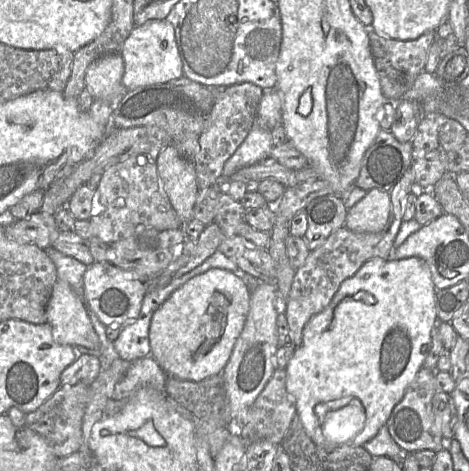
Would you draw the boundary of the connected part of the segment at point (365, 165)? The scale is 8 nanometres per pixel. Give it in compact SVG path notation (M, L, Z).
M380 129L362 159L354 185L366 191L376 188L389 193L413 161L411 142L401 143L390 130Z

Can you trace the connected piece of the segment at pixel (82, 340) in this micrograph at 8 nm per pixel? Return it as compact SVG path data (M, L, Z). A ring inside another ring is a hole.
M58 279L54 284L46 307L46 319L57 343L99 348L84 304L67 282Z

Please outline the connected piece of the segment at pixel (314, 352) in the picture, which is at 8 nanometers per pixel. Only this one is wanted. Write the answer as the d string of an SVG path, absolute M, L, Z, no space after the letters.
M375 257L366 261L353 276L345 279L341 283L337 293L332 298L330 304L321 312L314 315L307 322L303 329L302 344L296 347L293 356L288 361L285 368L286 388L293 397L293 403L296 407L296 413L299 416L308 437L317 446L325 449L328 452L331 452L334 448L339 446L337 444L330 443L323 435L322 428L315 414L314 408L318 403L351 396L357 398L361 402L365 410L366 420L363 430L358 433L355 438L342 445L363 446L363 444L365 444L367 441L374 438L379 432L380 428L386 425L386 422L393 408L401 401L407 388L415 379L416 374L423 367L424 360L428 355L431 347L431 331L438 321L440 320L437 317L436 312L436 287L433 283L431 271L427 263L421 258L409 257L401 260L390 260Z

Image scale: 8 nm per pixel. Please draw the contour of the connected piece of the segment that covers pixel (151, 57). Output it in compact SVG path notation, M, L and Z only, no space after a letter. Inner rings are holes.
M152 20L135 26L120 50L124 61L122 84L127 90L140 86L161 84L184 75L173 26L164 20Z

